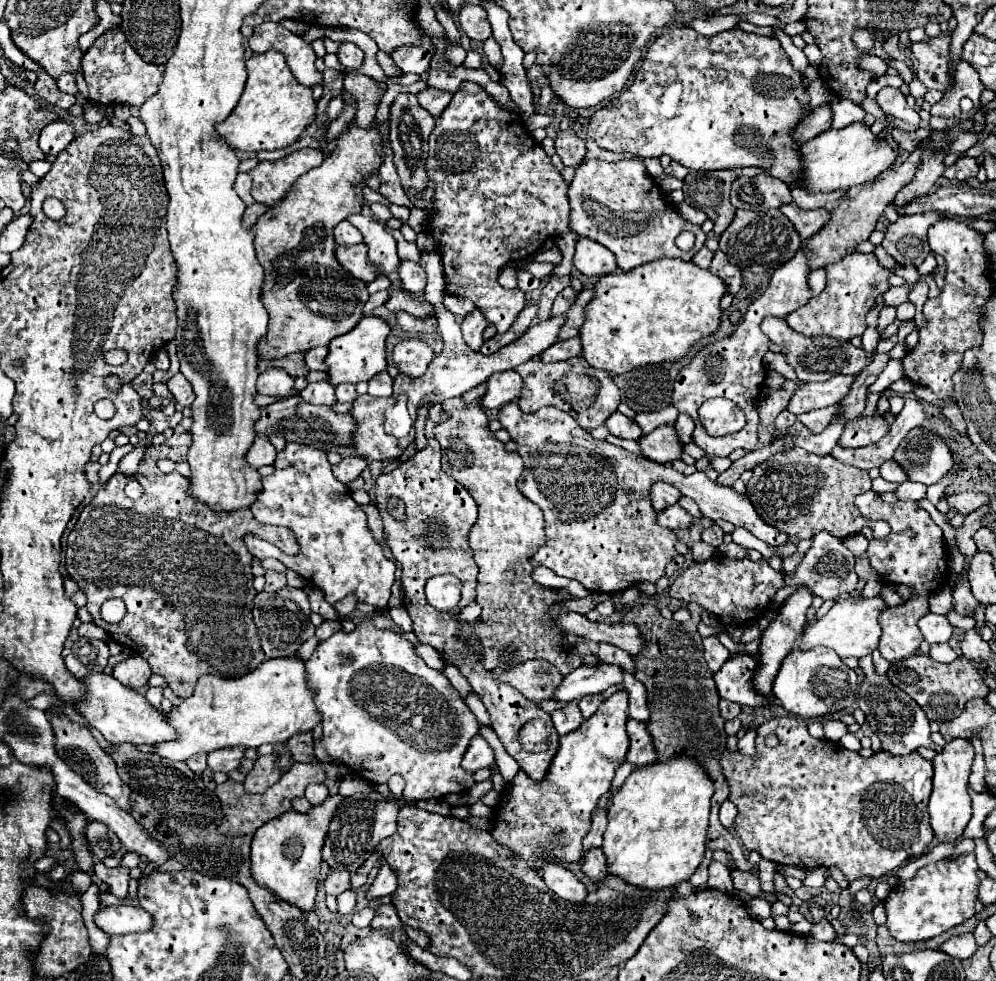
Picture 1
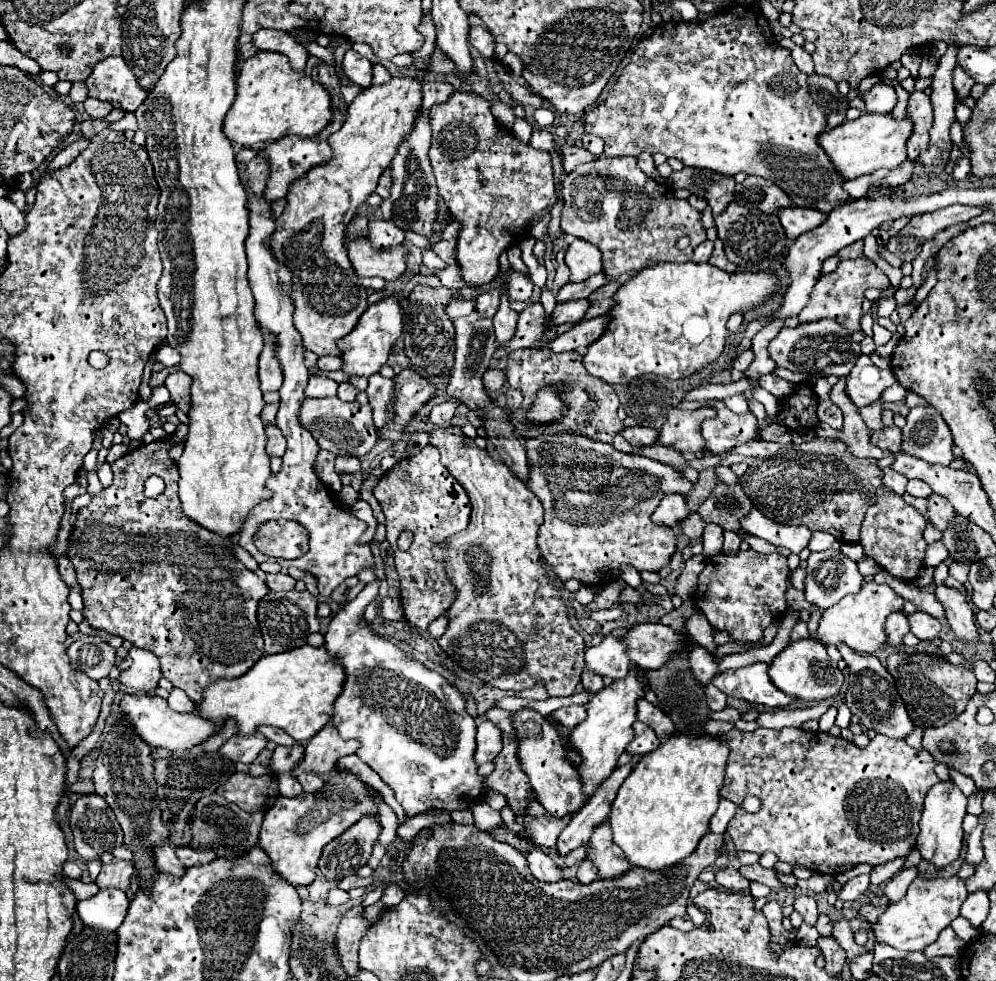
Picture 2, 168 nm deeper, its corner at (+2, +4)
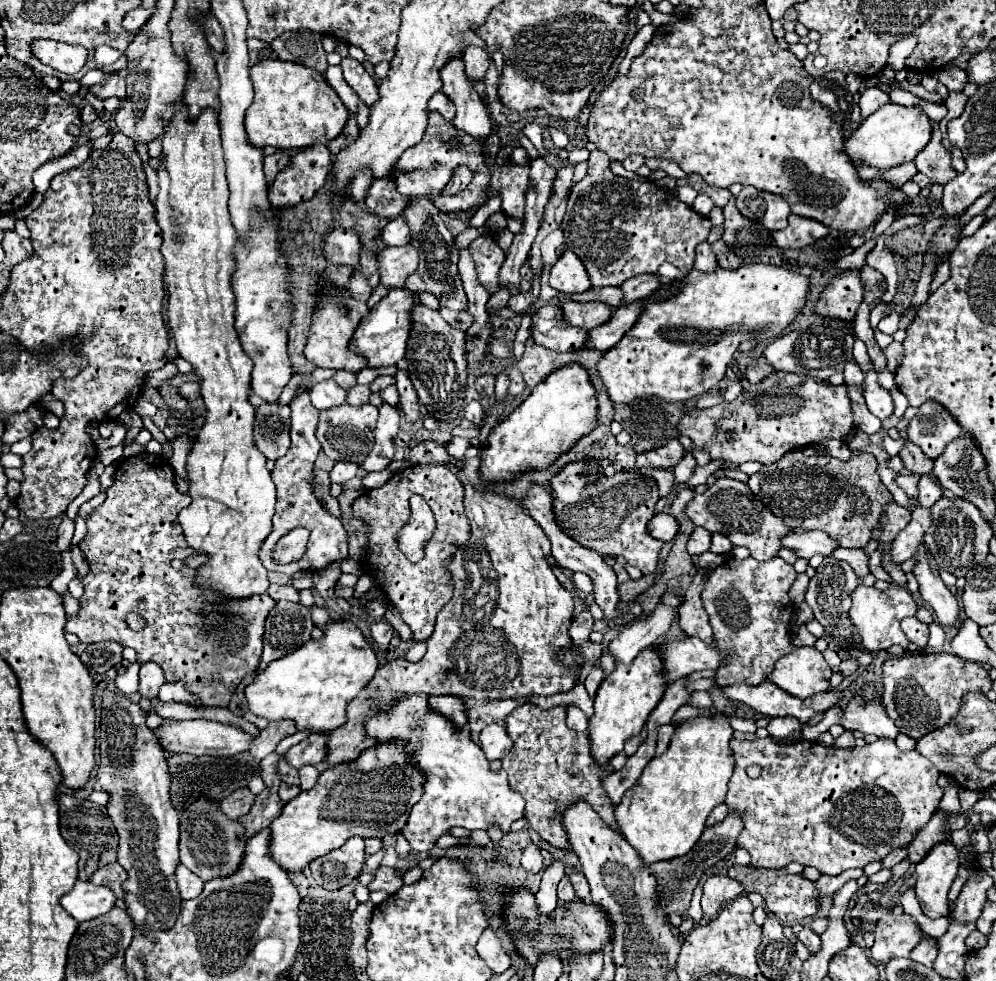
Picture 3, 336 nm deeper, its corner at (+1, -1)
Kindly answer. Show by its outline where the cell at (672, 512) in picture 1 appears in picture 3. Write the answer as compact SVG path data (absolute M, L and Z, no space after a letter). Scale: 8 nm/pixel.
M696 526L694 532L690 534L690 540L688 540L688 552L692 556L698 556L698 554L706 552L710 548L710 538L712 538L712 534L708 530Z

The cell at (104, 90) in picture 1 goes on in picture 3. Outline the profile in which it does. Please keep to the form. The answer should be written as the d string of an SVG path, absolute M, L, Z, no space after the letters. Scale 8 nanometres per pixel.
M112 72L110 76L108 76L108 80L106 80L106 84L96 84L96 86L90 86L90 92L94 94L94 96L98 96L100 100L106 100L106 98L110 98L110 96L116 96L116 98L120 98L120 100L124 100L126 98L126 82L124 82L124 78L118 74L118 72Z

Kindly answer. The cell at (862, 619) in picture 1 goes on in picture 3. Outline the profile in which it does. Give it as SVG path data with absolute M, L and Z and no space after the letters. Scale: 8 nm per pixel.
M890 584L888 590L876 590L876 588L868 588L868 586L858 586L852 592L852 608L848 612L850 622L858 628L856 634L852 636L856 646L862 646L868 652L880 652L880 650L888 650L894 644L900 644L902 648L906 648L910 642L906 638L906 634L900 628L900 622L906 616L914 616L918 610L912 594L898 586L898 584Z

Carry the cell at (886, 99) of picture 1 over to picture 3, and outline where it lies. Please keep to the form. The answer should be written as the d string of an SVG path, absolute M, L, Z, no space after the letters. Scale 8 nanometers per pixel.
M866 88L864 92L862 92L862 96L860 96L860 110L862 110L862 118L866 118L866 116L870 116L872 112L876 112L880 106L884 106L884 104L890 104L890 96L884 92L884 90L880 90L880 88Z

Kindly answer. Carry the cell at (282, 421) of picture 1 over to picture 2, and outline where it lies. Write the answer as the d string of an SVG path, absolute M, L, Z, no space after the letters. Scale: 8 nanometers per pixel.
M329 397L329 399L305 399L301 405L301 425L311 431L311 435L317 439L321 449L331 451L333 455L355 455L363 457L367 455L375 441L377 441L377 431L373 425L371 417L371 405L365 403L345 403L339 397Z

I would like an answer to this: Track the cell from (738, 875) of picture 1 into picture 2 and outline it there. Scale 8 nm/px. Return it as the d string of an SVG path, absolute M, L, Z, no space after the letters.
M727 867L727 869L719 869L715 873L715 881L723 887L723 889L729 889L729 891L747 891L749 889L749 881L733 867Z

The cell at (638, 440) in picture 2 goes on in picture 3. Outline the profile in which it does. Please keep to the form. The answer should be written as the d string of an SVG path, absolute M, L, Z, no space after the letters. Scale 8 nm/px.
M678 438L668 440L666 446L648 450L648 452L638 452L636 454L636 468L642 466L652 466L652 468L674 468L680 458L684 456L684 450L678 442Z

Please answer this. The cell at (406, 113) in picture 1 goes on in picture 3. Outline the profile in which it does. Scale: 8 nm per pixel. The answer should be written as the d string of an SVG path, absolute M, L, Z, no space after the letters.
M418 196L418 198L410 198L410 202L406 204L404 212L400 214L412 232L412 240L410 244L418 250L420 256L420 264L416 268L416 272L412 272L406 278L406 288L410 292L432 292L438 298L442 294L450 294L450 284L454 284L454 276L456 276L456 264L458 264L458 250L454 246L454 236L450 234L450 230L444 226L442 218L440 218L440 210L434 206L434 202L428 196Z

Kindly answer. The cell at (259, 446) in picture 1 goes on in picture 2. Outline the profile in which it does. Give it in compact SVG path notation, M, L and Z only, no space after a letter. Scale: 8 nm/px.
M265 425L265 431L267 431L267 437L269 437L269 441L267 441L267 453L283 457L287 443L285 443L285 437L279 431L279 427L277 425Z

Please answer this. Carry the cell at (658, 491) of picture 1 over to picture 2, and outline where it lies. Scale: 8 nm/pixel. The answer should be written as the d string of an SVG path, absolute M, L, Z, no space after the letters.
M669 493L661 499L659 507L651 515L653 523L659 523L663 527L677 527L683 517L687 517L687 507L685 507L685 497L677 493Z

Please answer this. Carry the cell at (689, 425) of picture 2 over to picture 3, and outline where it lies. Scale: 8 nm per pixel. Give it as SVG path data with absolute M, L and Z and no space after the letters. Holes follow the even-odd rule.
M774 372L766 380L762 380L758 386L750 386L744 390L744 394L734 402L722 402L714 408L706 410L690 410L684 414L678 422L678 432L688 436L692 440L692 450L706 450L712 460L720 462L732 462L732 464L744 464L750 460L756 460L760 464L772 464L788 450L796 450L808 444L818 444L824 438L838 438L842 440L850 428L852 428L852 412L848 404L848 394L844 384L832 386L828 380L812 378L812 376L800 376L790 372ZM734 430L736 438L726 438L726 432Z

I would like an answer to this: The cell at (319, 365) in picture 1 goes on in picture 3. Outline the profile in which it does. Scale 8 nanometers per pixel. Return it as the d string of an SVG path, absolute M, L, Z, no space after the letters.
M336 370L334 376L332 376L332 380L334 380L338 386L342 386L344 390L350 390L350 388L356 384L356 376L354 376L352 372L346 372L346 370Z

